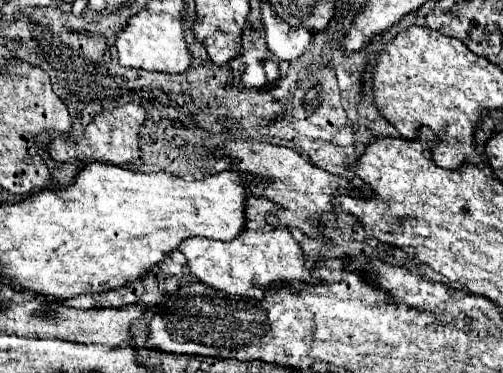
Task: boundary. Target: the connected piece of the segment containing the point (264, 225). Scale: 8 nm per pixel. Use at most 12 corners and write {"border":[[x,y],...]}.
{"border":[[247,198],[247,228],[231,242],[187,238],[193,276],[231,296],[311,282],[277,210]]}

